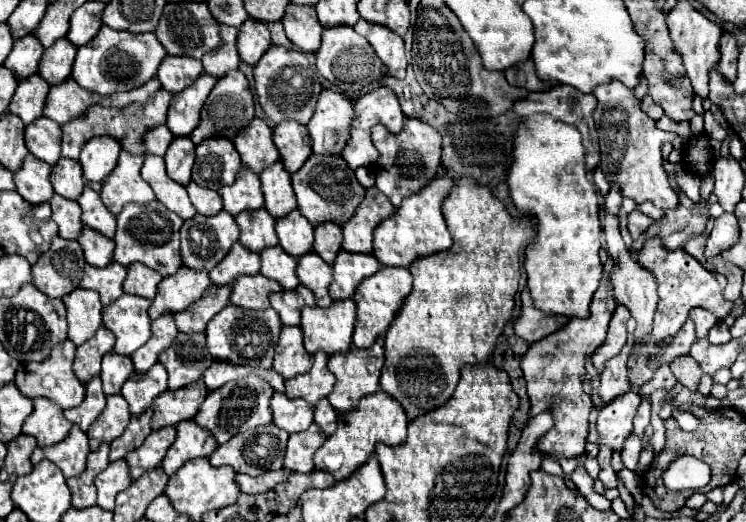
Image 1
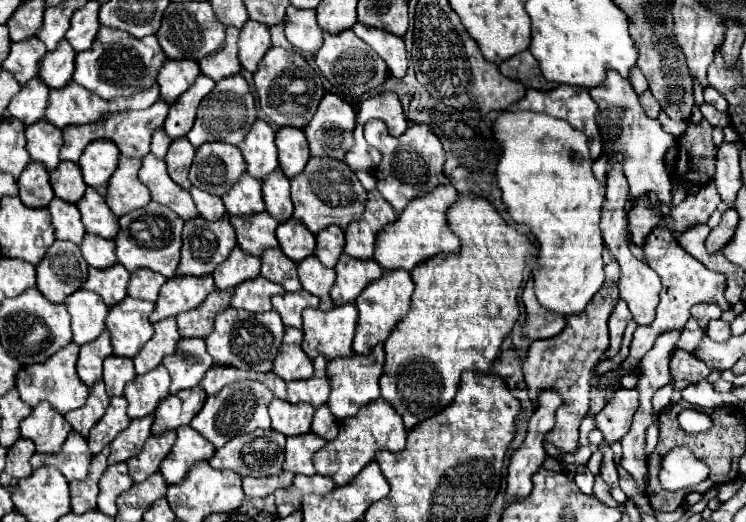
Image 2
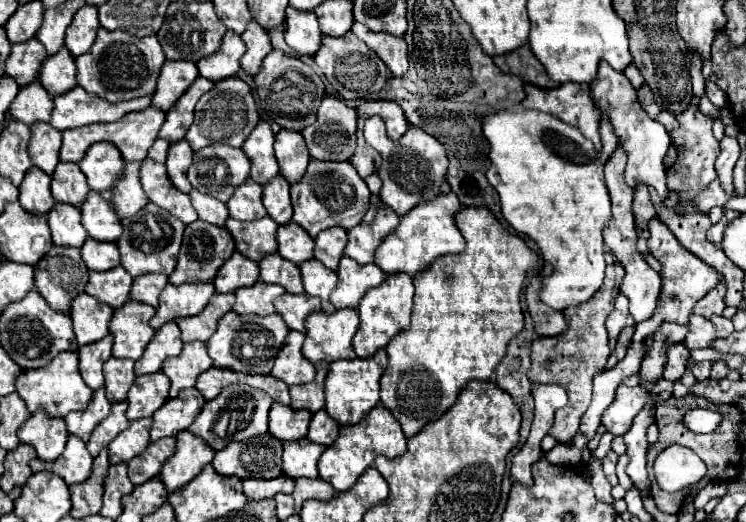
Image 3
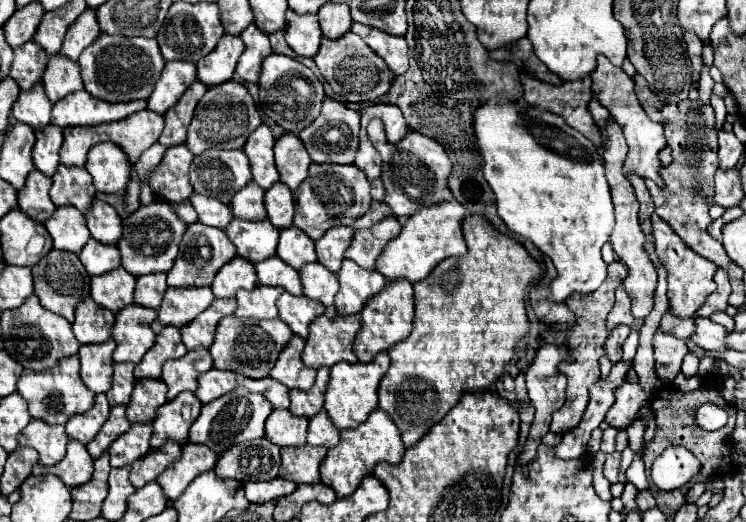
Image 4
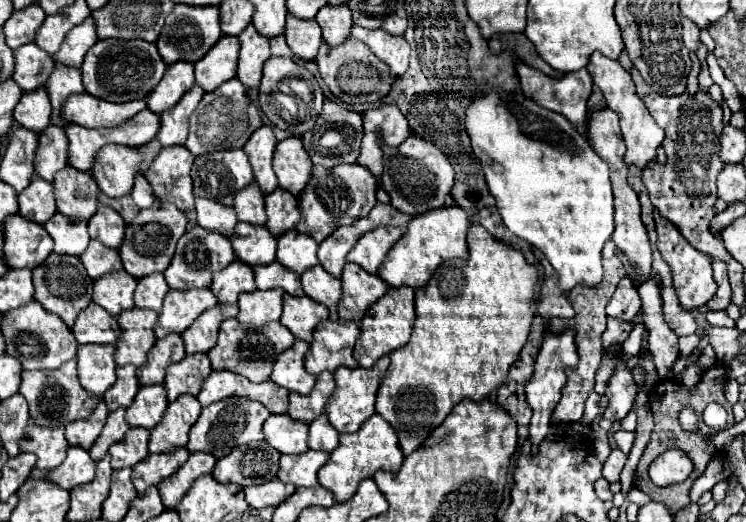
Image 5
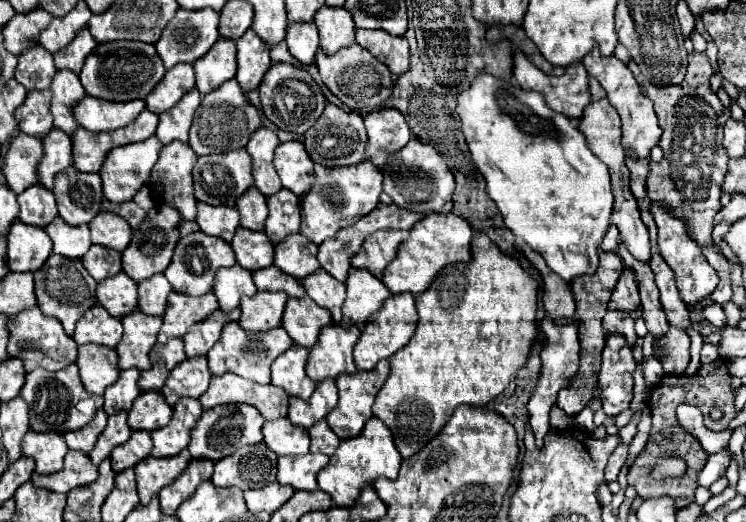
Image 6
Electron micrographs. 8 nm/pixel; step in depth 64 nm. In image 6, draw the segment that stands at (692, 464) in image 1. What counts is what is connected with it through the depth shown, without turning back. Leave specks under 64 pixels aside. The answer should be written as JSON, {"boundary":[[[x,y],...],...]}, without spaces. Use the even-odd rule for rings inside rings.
{"boundary":[[[668,456],[668,458],[660,458],[654,466],[652,466],[652,478],[654,480],[666,480],[666,478],[680,478],[686,472],[686,462],[680,456]]]}

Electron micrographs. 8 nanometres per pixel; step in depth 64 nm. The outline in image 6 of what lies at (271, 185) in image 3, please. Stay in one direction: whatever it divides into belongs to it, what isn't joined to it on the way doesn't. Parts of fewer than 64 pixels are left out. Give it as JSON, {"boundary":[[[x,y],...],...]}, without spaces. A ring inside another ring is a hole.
{"boundary":[[[280,190],[266,198],[268,218],[266,234],[274,244],[284,240],[288,234],[298,232],[300,228],[300,198],[288,190]]]}

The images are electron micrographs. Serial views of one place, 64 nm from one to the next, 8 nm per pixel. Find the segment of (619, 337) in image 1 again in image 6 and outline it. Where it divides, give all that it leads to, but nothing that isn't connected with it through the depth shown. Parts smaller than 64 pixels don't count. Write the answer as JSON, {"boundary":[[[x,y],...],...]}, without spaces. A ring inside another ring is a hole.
{"boundary":[[[624,270],[614,292],[612,300],[608,302],[608,310],[628,310],[634,312],[640,306],[640,296],[638,296],[638,282],[632,270]]]}

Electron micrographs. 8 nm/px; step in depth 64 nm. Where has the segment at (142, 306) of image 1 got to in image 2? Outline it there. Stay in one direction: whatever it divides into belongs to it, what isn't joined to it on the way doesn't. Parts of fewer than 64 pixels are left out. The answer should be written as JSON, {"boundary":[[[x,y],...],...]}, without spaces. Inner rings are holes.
{"boundary":[[[126,296],[120,304],[108,310],[106,330],[112,336],[116,356],[134,358],[138,350],[152,338],[154,328],[148,320],[154,304]]]}

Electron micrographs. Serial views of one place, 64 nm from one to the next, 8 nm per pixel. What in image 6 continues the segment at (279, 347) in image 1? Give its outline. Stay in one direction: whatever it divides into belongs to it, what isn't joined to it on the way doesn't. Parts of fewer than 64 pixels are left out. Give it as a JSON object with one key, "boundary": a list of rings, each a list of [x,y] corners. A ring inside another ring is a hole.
{"boundary":[[[298,344],[280,354],[272,364],[272,384],[284,388],[288,396],[298,396],[302,400],[308,400],[316,388],[316,384],[312,384],[312,380],[308,380],[304,372],[308,354],[310,350]]]}

